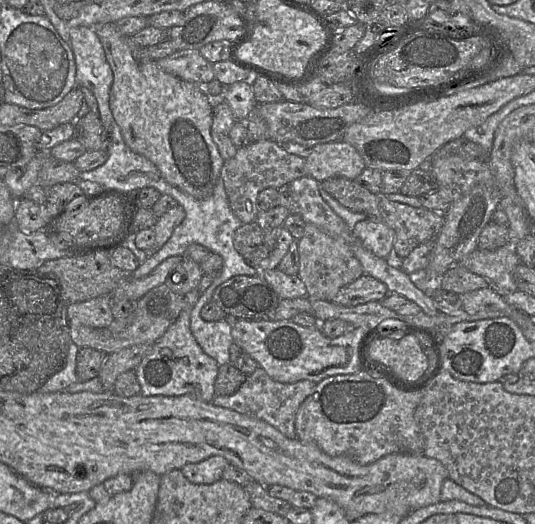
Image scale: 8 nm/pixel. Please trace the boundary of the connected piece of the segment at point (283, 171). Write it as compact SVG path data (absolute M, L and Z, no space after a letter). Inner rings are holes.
M269 139L238 147L235 156L224 161L221 169L230 208L243 224L261 221L257 198L262 190L278 189L306 175L305 158L286 152L279 143Z

